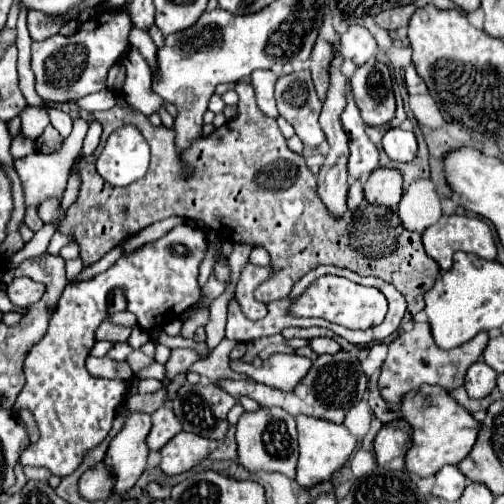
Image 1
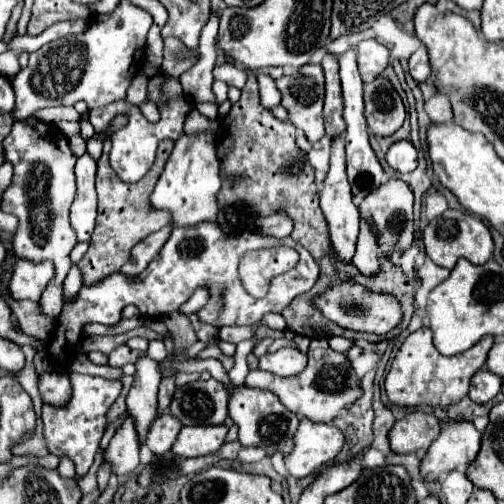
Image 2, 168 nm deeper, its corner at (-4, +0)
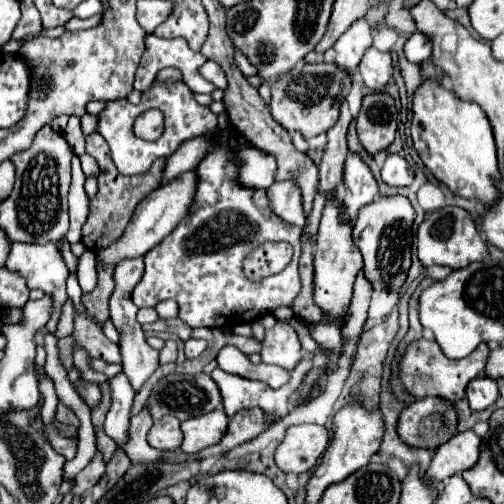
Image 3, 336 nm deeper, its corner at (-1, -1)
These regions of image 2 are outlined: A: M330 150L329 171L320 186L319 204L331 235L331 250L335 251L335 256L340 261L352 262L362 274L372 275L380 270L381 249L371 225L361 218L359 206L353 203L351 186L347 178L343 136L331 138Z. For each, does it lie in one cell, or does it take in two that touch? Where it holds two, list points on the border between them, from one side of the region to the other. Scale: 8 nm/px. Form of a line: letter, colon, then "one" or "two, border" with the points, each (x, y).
A: two, border (361, 218), (358, 224), (355, 248), (350, 259), (351, 261)

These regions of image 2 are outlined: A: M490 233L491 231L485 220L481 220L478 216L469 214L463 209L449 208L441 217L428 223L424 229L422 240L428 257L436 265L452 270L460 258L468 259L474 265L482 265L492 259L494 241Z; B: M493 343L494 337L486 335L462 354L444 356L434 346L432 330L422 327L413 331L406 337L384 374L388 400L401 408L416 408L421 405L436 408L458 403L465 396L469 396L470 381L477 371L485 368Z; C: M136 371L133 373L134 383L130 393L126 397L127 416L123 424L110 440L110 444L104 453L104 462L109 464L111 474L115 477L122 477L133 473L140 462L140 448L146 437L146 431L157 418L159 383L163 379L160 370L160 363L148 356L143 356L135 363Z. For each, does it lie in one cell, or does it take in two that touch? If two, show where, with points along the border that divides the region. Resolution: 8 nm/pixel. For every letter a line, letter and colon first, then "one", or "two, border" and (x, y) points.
A: one
B: one
C: two, border (127, 416), (132, 420), (133, 427), (141, 443)

